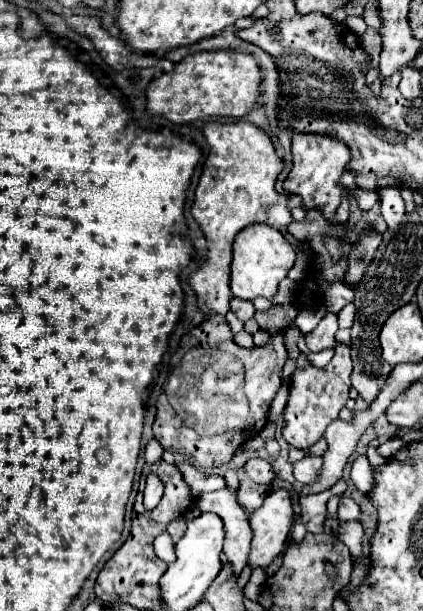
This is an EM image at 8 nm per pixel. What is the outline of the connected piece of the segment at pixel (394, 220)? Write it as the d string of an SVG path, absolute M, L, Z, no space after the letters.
M381 188L381 214L389 228L397 228L405 216L405 204L401 198L401 188Z

